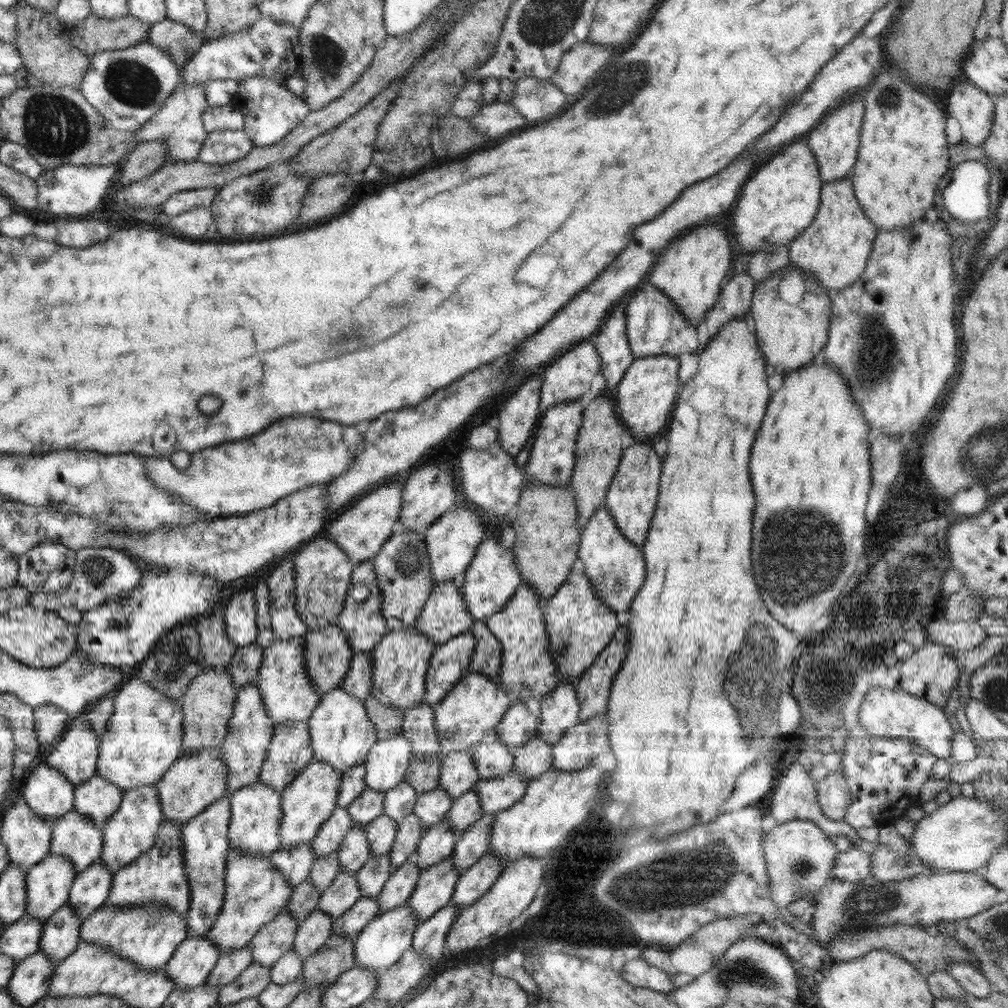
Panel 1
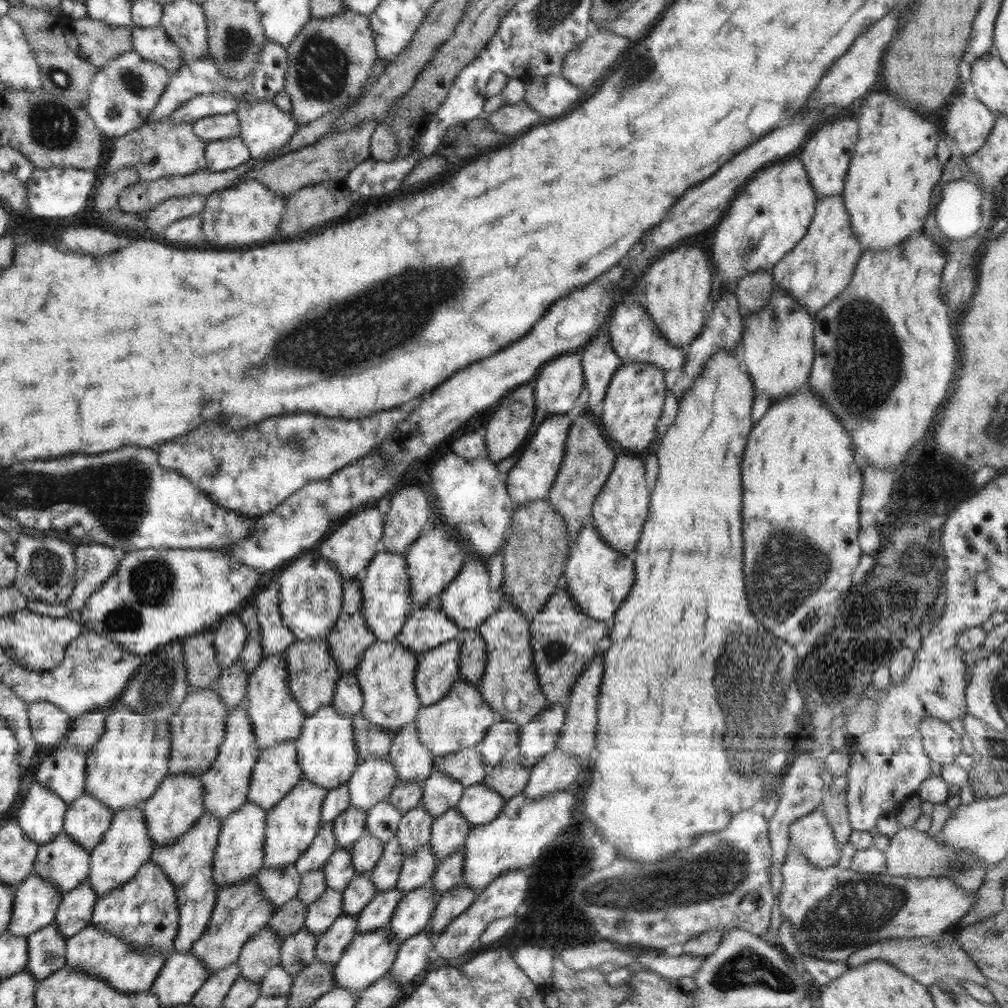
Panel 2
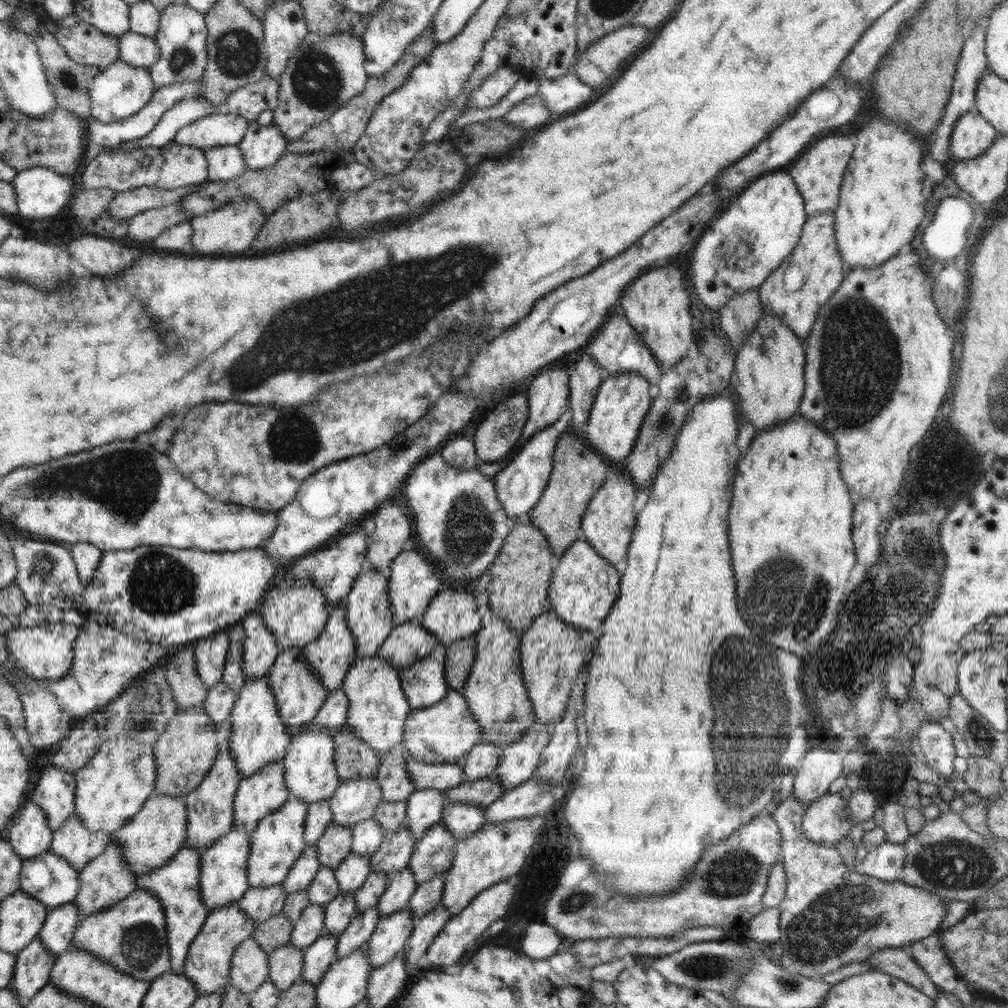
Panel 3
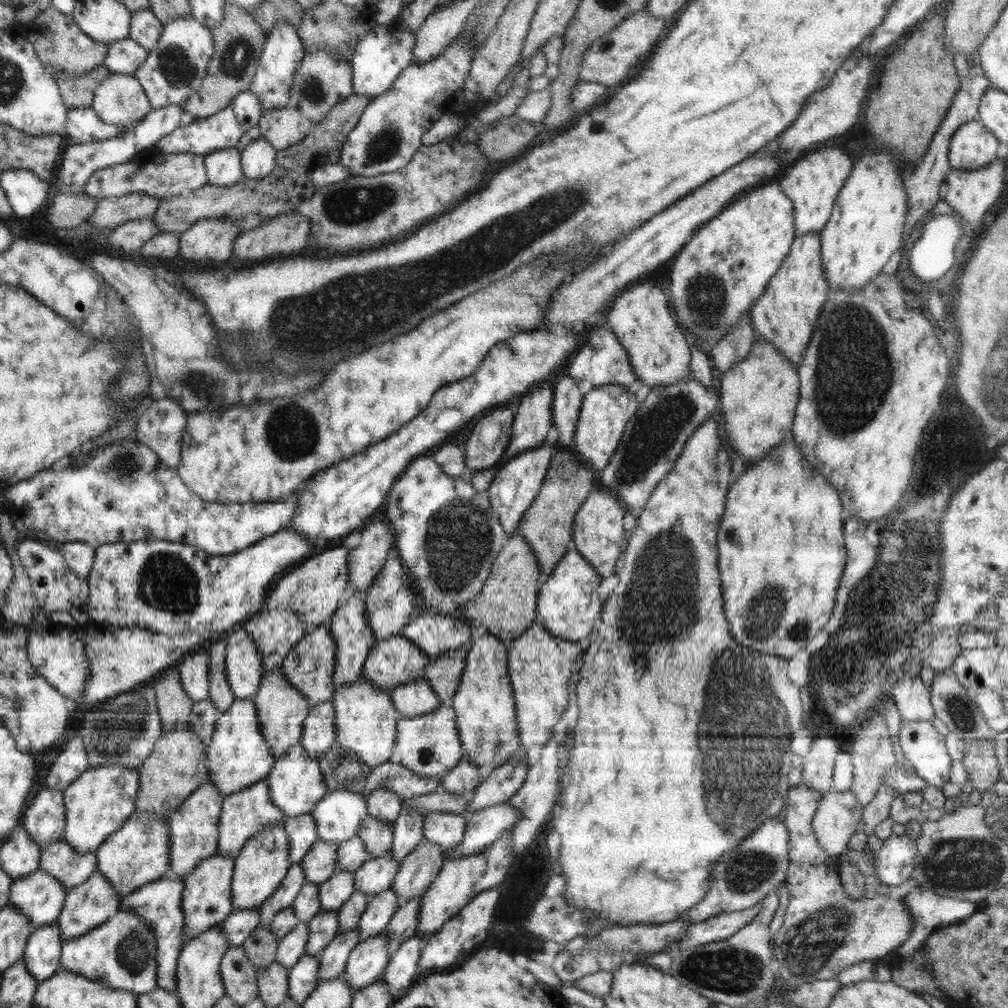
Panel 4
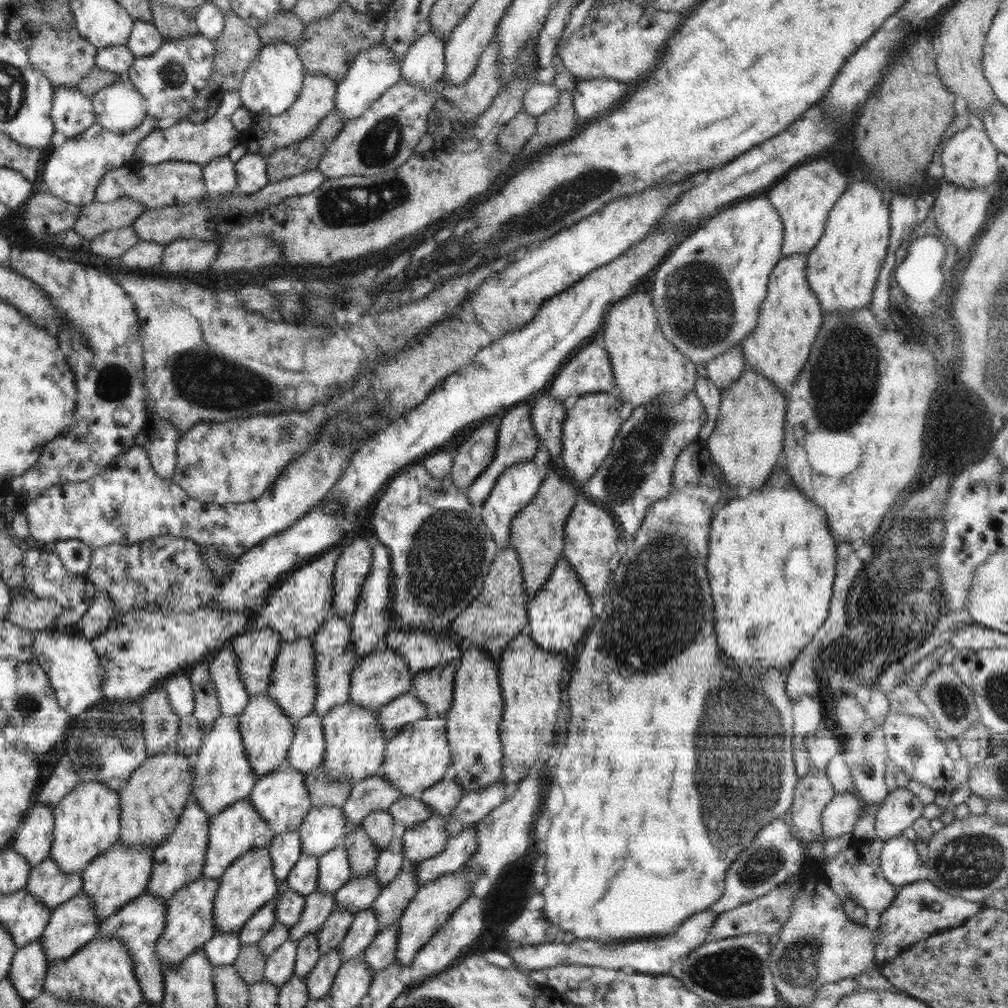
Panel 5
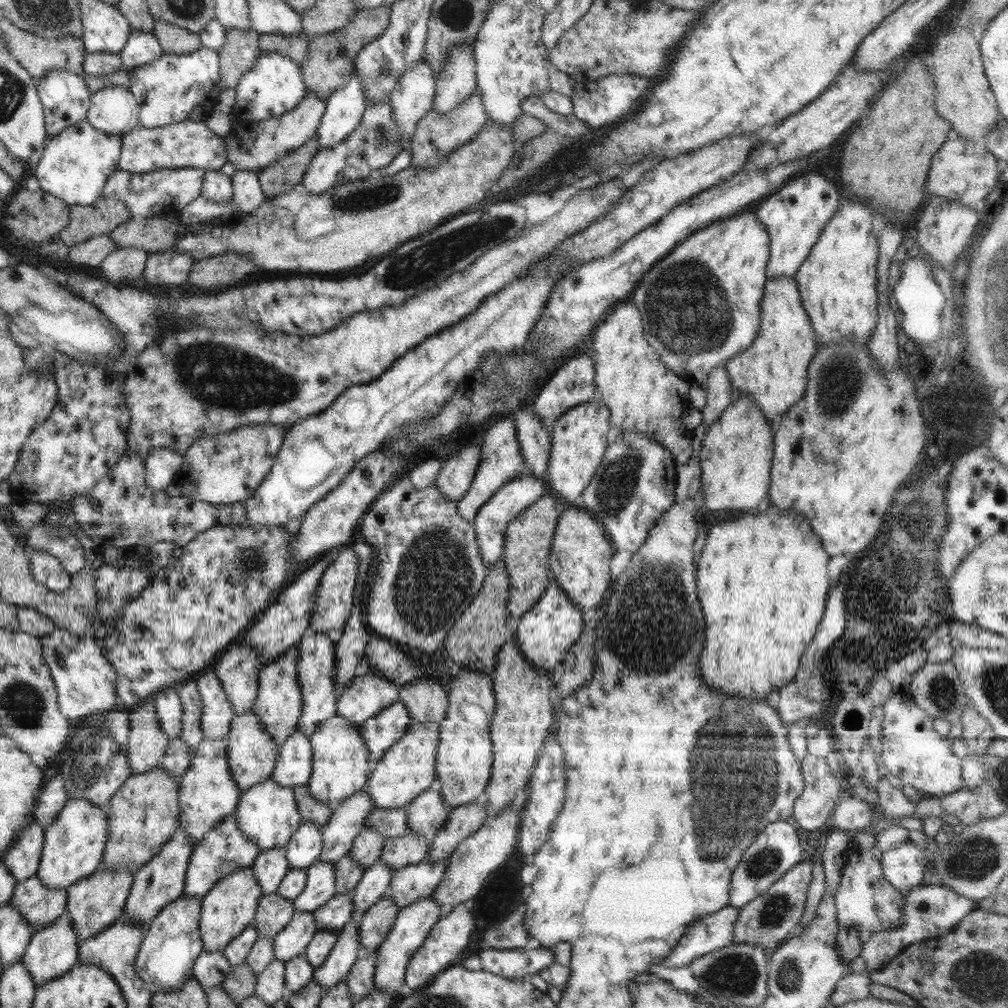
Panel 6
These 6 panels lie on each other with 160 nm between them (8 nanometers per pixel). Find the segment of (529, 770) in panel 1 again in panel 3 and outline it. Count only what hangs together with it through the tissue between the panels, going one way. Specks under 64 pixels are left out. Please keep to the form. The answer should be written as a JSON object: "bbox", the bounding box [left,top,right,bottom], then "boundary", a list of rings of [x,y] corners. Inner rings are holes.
{"bbox":[444,775,506,808],"boundary":[[[493,775],[478,780],[462,782],[460,786],[444,792],[448,803],[466,803],[486,808],[506,791]]]}

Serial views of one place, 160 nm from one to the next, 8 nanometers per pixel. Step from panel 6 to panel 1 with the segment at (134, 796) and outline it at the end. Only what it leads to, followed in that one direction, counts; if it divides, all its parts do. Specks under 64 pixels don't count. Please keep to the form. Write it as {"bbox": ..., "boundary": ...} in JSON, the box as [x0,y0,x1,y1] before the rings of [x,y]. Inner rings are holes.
{"bbox":[180,667,237,753],"boundary":[[[206,667],[193,679],[193,682],[190,682],[187,692],[180,698],[182,713],[184,713],[182,753],[194,753],[199,748],[221,746],[224,737],[228,734],[228,724],[233,714],[237,692],[228,668]]]}

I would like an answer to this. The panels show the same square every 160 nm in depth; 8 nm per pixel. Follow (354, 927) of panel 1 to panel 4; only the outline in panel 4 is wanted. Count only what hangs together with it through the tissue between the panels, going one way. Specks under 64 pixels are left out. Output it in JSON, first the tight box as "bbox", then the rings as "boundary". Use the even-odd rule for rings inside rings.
{"bbox":[288,954,319,1004],"boundary":[[[303,954],[300,960],[288,970],[288,992],[298,1004],[319,985],[319,957]]]}

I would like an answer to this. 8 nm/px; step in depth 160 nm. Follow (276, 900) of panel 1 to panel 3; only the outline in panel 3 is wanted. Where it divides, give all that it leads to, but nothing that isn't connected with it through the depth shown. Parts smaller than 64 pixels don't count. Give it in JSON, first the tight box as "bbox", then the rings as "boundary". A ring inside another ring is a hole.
{"bbox":[183,901,257,995],"boundary":[[[237,901],[208,913],[202,930],[190,943],[183,970],[186,978],[194,983],[199,995],[218,992],[223,986],[230,984],[229,970],[233,952],[240,942],[253,936],[257,926],[240,910]]]}

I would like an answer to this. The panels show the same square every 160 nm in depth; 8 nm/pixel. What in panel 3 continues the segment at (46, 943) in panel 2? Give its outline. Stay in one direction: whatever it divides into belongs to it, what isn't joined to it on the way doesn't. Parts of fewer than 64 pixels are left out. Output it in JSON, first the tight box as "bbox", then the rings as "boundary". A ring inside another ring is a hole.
{"bbox":[9,936,57,1001],"boundary":[[[37,936],[17,952],[9,988],[15,992],[20,1001],[29,1000],[48,984],[50,971],[56,959],[57,957],[51,956]]]}

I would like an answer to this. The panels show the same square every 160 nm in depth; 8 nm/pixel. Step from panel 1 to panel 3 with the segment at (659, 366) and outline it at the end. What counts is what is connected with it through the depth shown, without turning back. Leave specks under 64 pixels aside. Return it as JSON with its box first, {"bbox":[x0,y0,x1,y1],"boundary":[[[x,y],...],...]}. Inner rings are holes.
{"bbox":[582,372,653,462],"boundary":[[[622,372],[610,375],[598,387],[582,438],[609,462],[624,460],[633,449],[653,394],[651,383],[639,374]]]}

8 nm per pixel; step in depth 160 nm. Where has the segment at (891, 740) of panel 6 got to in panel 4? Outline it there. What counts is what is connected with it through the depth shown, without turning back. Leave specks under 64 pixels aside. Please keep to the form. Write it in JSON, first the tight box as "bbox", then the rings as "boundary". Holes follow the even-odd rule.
{"bbox":[899,721,953,789],"boundary":[[[930,721],[901,722],[899,744],[902,754],[912,763],[914,774],[938,789],[949,782],[953,761],[946,750],[944,738]]]}

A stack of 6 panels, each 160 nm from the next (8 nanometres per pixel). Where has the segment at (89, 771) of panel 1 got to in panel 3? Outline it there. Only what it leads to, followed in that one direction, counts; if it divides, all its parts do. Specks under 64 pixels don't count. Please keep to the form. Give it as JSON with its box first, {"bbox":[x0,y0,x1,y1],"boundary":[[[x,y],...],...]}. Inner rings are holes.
{"bbox":[31,763,76,831],"boundary":[[[52,763],[40,776],[31,796],[31,800],[45,812],[47,825],[54,831],[62,828],[69,816],[75,812],[76,779],[74,775],[74,773],[68,773],[67,770],[56,768]]]}

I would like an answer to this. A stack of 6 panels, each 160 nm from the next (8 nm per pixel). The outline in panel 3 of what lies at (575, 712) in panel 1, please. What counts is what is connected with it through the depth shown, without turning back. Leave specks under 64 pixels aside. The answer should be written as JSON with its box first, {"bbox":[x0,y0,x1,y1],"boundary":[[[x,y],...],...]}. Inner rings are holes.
{"bbox":[493,724,552,789],"boundary":[[[532,724],[518,740],[501,752],[493,776],[502,789],[514,789],[535,776],[541,750],[551,739],[552,726]]]}

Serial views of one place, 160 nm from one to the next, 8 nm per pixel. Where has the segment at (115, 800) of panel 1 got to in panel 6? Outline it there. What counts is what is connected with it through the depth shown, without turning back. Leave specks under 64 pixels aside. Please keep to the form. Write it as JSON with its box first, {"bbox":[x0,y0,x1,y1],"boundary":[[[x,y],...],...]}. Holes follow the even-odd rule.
{"bbox":[8,875,67,932],"boundary":[[[34,875],[14,887],[8,904],[20,912],[28,925],[38,932],[52,925],[65,912],[67,894],[64,888],[44,886]]]}

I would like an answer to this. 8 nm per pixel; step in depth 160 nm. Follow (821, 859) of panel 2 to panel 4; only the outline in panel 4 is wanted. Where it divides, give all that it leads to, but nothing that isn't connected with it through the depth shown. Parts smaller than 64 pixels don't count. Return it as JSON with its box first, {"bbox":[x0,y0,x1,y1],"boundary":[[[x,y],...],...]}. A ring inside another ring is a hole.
{"bbox":[812,793,863,857],"boundary":[[[824,793],[812,819],[812,828],[820,846],[832,857],[848,849],[848,840],[857,832],[863,806],[854,794]]]}

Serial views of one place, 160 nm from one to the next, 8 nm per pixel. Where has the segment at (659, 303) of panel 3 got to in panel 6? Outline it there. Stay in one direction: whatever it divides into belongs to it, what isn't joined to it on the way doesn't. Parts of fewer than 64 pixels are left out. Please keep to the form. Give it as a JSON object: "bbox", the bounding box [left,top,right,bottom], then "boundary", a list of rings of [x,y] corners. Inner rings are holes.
{"bbox":[590,301,692,465],"boundary":[[[622,301],[608,314],[604,322],[598,324],[594,336],[590,338],[590,348],[595,351],[592,356],[595,364],[594,382],[597,390],[596,400],[607,406],[610,413],[610,424],[616,428],[643,432],[664,445],[673,456],[677,465],[688,462],[692,454],[692,430],[681,421],[682,415],[689,404],[688,390],[692,385],[683,377],[678,376],[671,368],[660,360],[659,354],[644,338],[641,313],[632,302]]]}

